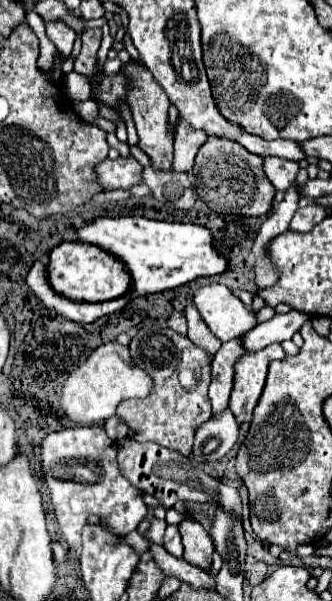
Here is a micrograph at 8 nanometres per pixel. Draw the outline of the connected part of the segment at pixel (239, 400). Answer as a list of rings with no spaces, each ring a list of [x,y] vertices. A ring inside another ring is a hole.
[[[279,343],[247,353],[235,365],[235,385],[229,399],[229,409],[233,411],[237,423],[249,423],[253,419],[253,409],[261,397],[269,363],[275,359],[285,359],[285,351]]]

